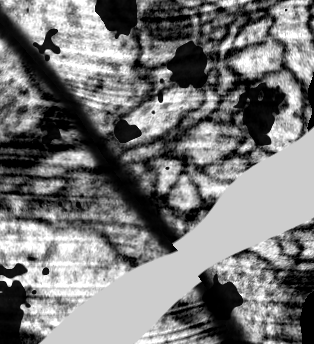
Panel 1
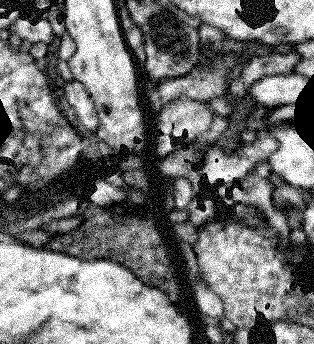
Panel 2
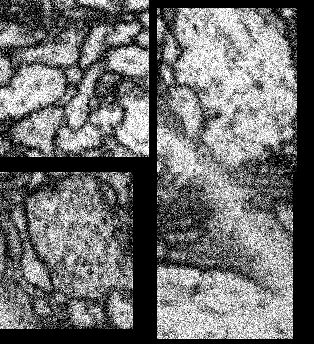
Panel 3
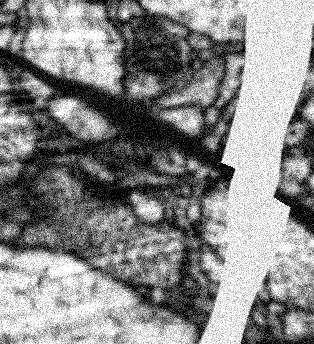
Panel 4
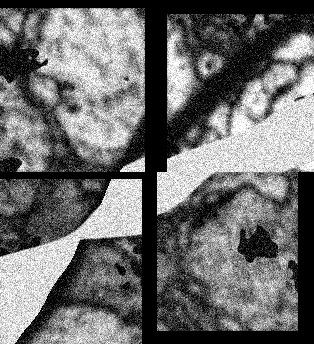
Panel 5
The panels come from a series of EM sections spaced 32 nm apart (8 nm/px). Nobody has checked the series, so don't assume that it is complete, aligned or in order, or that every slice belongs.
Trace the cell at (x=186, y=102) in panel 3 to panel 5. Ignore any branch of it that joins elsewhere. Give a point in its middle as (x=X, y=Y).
(x=43, y=89)

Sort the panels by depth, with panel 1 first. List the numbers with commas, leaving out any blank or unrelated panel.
1, 2, 3, 4, 5

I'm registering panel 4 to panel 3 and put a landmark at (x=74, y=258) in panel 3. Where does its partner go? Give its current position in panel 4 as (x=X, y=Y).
(x=296, y=266)

